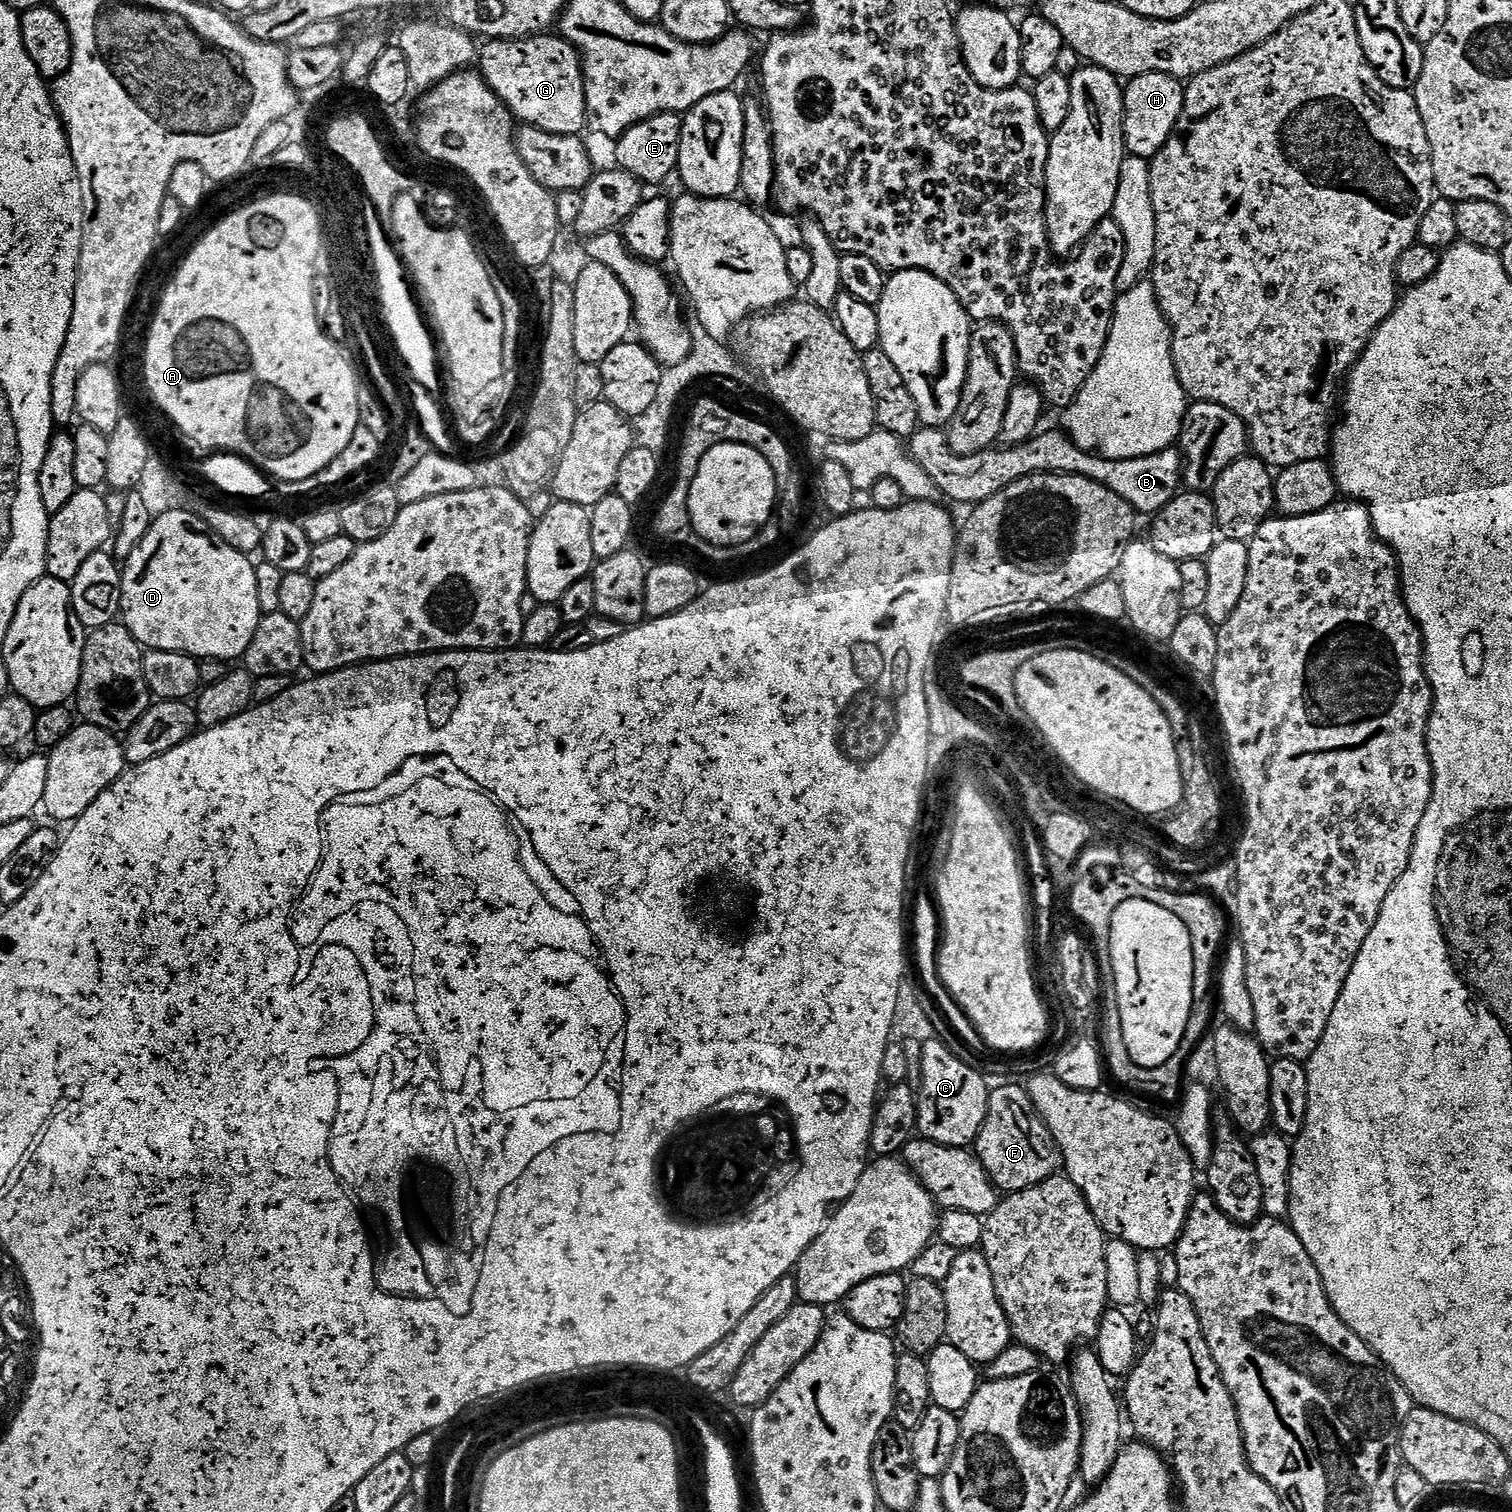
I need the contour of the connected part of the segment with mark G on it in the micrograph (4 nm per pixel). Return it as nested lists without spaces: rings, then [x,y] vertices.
[[[533,34],[510,40],[488,40],[485,45],[478,52],[478,71],[517,121],[524,120],[520,122],[550,134],[580,136],[585,131],[588,106],[584,61],[569,40],[559,34]]]

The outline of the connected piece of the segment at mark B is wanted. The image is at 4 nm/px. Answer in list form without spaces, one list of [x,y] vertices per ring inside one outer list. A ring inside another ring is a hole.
[[[921,427],[910,438],[910,453],[920,463],[937,484],[939,491],[952,500],[958,500],[967,506],[986,502],[994,494],[1005,492],[1014,482],[1027,476],[1056,472],[1060,476],[1085,476],[1118,494],[1137,514],[1152,512],[1158,514],[1168,503],[1180,495],[1184,483],[1184,458],[1179,447],[1173,446],[1146,454],[1138,458],[1118,458],[1111,460],[1087,452],[1072,441],[1067,431],[1041,431],[1024,444],[1011,446],[993,446],[984,452],[959,456],[952,451],[947,435],[939,428]]]

